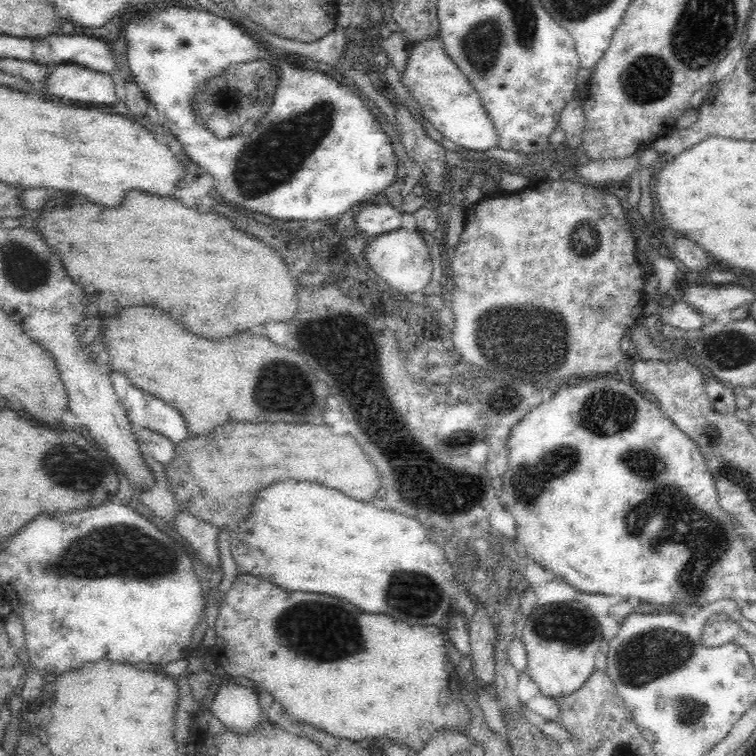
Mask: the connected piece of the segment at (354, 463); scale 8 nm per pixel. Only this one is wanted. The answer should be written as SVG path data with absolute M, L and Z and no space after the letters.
M226 422L226 424L221 424L214 428L212 432L209 432L207 435L187 437L175 445L174 448L174 460L164 466L164 471L166 471L166 477L168 477L168 484L170 490L174 493L176 497L176 502L179 509L188 511L190 514L194 515L197 519L201 519L205 524L215 526L222 534L230 535L232 530L240 528L240 524L244 524L248 520L248 516L254 512L254 502L256 502L256 494L262 492L262 488L270 486L270 484L278 484L282 480L306 480L306 482L318 482L322 486L328 486L328 488L334 488L343 492L346 496L350 498L368 502L372 498L378 496L380 488L382 488L382 477L378 473L378 468L370 462L370 458L366 456L364 448L352 438L352 436L336 436L332 432L330 426L326 424L246 424L246 422Z

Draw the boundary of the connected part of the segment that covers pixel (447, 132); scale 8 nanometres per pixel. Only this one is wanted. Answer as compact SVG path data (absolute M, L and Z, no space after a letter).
M430 35L408 47L400 82L420 106L421 117L444 137L468 150L486 151L498 146L499 137L474 85L446 53L438 36Z

